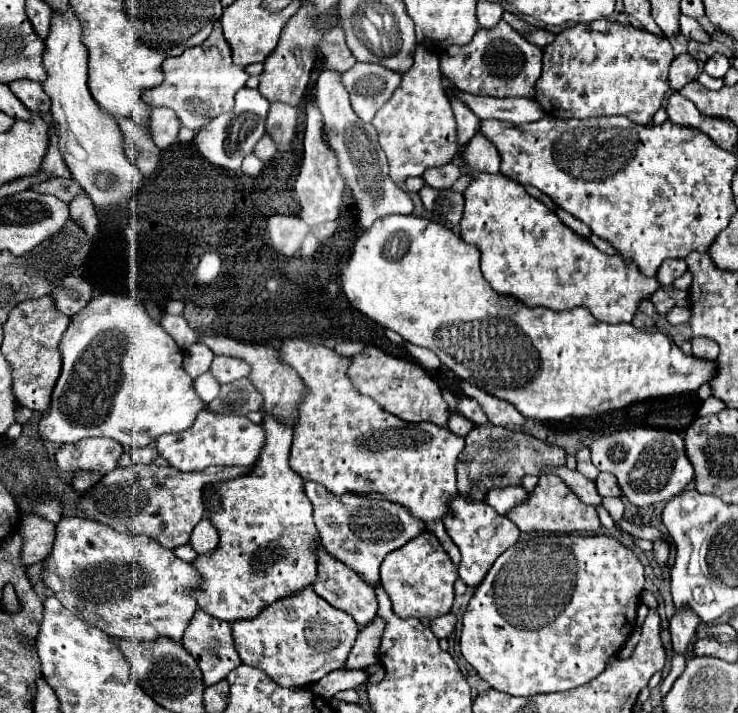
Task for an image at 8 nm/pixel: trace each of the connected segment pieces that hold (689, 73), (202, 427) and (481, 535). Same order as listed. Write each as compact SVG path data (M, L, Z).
M690 53L678 55L672 61L672 67L670 67L670 87L672 89L680 89L688 81L694 81L696 75L698 75L698 63L696 63L696 59Z
M200 411L194 425L176 435L162 435L156 439L158 453L178 471L202 471L210 465L254 465L262 453L266 433L262 425L254 425L248 417L216 415Z
M456 497L450 503L450 511L444 515L442 521L444 521L448 535L452 537L452 541L458 545L462 553L458 575L468 587L476 587L484 579L486 571L492 567L496 557L502 555L508 547L512 547L520 537L520 529L514 527L514 523L508 517L498 515L486 503L474 503L462 497Z

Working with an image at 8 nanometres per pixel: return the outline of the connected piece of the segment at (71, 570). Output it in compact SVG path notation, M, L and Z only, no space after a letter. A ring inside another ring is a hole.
M64 517L56 525L54 549L44 561L44 583L54 591L60 603L70 609L74 615L86 623L102 629L106 635L116 639L134 639L134 641L154 641L160 637L180 641L194 609L198 603L194 591L198 591L200 575L192 563L182 561L174 549L162 547L158 541L146 535L130 535L114 531L104 523L86 519L86 517Z

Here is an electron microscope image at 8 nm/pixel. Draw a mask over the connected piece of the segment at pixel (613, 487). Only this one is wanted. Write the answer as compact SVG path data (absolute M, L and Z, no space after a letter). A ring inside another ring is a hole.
M600 473L598 475L596 489L602 497L622 497L622 489L618 487L618 481L610 473Z

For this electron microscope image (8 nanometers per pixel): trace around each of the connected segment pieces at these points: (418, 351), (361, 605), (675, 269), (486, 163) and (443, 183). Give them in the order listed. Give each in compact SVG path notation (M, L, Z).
M406 343L406 347L410 349L410 355L412 355L416 361L420 361L422 367L426 367L426 369L440 369L440 367L442 367L440 359L438 359L430 349L422 349L422 347L416 347L416 345L412 345L412 343Z
M320 541L314 543L314 555L318 559L318 581L312 583L312 589L326 601L332 603L332 607L346 611L348 615L354 617L354 621L358 625L368 625L378 611L378 603L376 603L376 595L374 589L368 583L362 583L362 577L356 571L350 571L344 563L338 563L338 559L334 559L322 545L318 547Z
M666 259L660 269L658 269L658 281L664 285L664 287L670 287L672 281L676 277L680 277L684 271L686 271L686 263L684 259Z
M474 135L460 151L460 163L468 169L478 169L486 173L498 173L500 155L496 147L482 135Z
M452 161L448 165L444 165L444 167L424 171L422 179L426 181L426 185L430 185L434 189L450 189L460 175L462 175L462 169L460 169L458 161Z

